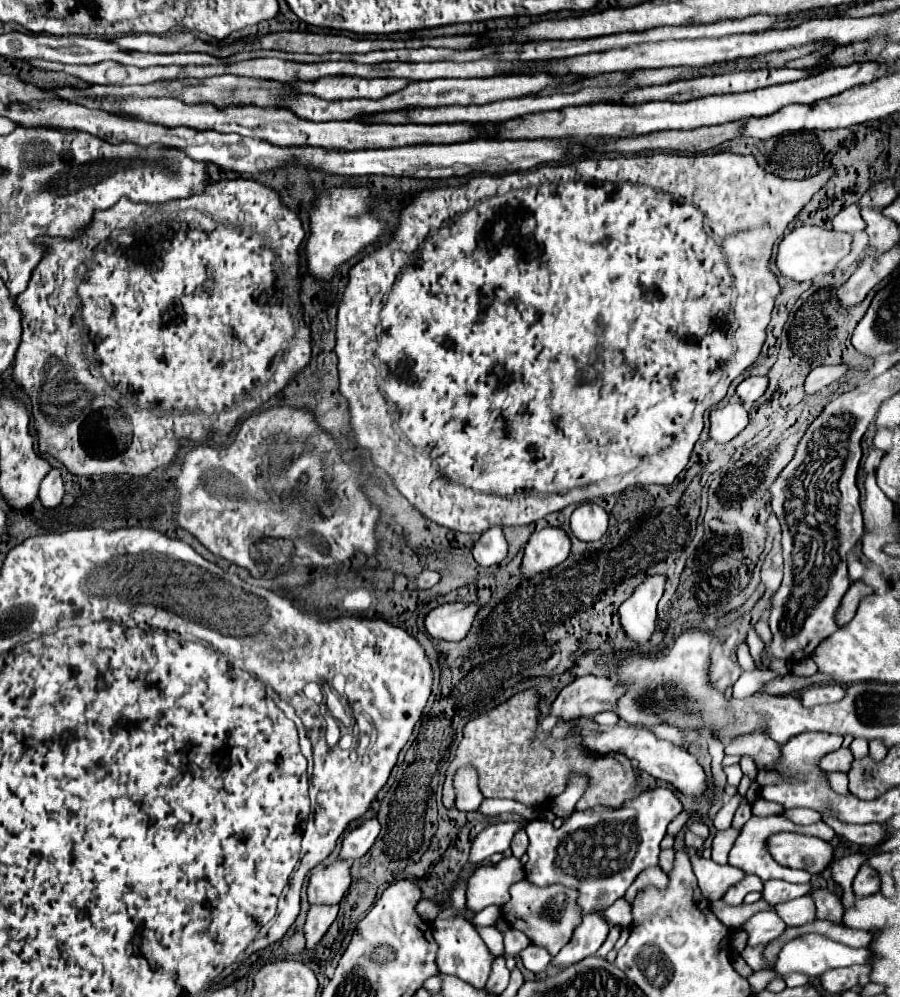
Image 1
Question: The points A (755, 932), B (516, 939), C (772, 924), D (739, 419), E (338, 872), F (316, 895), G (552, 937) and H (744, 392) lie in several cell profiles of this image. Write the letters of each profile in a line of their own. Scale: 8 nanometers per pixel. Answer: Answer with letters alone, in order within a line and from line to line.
A C
B
D
E F
G
H

